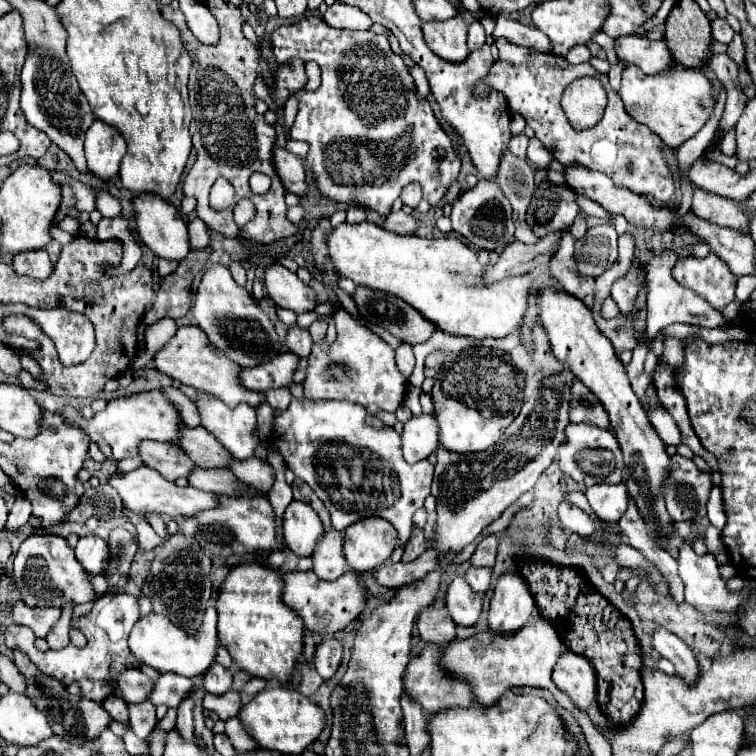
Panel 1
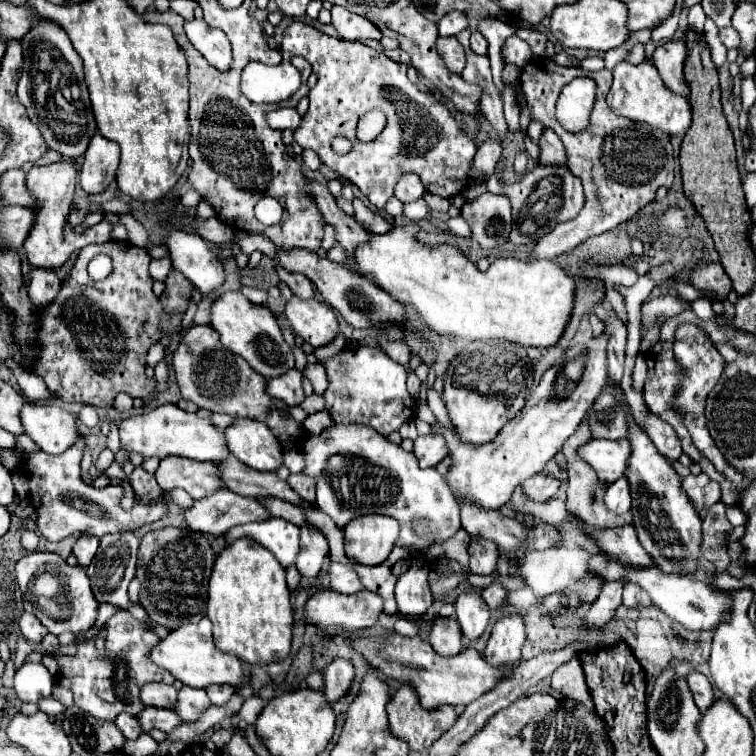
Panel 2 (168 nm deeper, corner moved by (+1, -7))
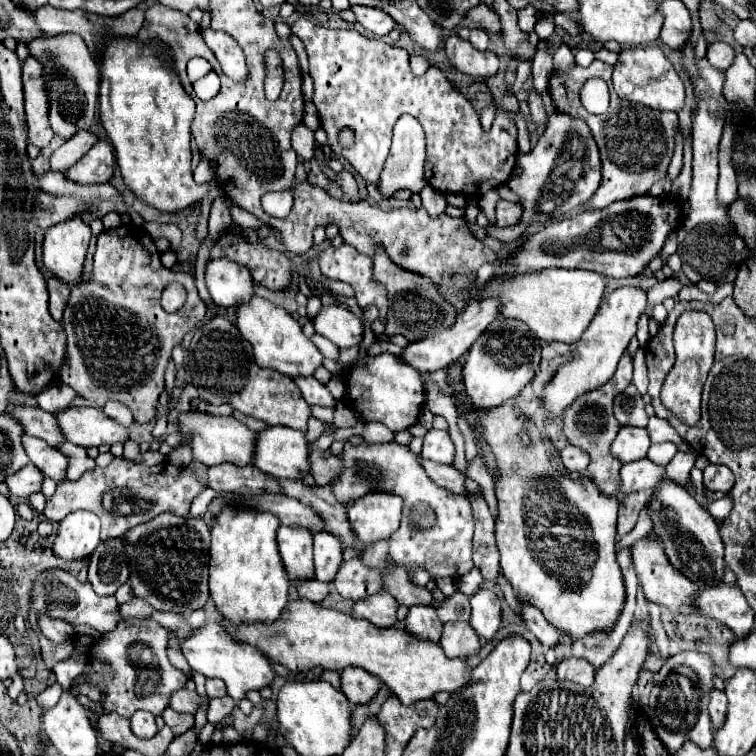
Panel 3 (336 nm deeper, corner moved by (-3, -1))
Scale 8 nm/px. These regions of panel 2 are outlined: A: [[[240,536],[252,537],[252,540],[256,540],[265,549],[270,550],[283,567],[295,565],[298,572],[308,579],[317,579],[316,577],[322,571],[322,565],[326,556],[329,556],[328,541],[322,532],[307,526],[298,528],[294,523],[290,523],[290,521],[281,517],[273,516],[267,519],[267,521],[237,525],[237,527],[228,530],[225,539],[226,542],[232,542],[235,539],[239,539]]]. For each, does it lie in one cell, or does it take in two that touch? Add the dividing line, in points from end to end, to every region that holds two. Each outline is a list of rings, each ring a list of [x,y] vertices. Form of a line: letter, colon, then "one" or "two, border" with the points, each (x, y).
A: two, border (299, 528), (299, 550), (296, 554), (295, 564)

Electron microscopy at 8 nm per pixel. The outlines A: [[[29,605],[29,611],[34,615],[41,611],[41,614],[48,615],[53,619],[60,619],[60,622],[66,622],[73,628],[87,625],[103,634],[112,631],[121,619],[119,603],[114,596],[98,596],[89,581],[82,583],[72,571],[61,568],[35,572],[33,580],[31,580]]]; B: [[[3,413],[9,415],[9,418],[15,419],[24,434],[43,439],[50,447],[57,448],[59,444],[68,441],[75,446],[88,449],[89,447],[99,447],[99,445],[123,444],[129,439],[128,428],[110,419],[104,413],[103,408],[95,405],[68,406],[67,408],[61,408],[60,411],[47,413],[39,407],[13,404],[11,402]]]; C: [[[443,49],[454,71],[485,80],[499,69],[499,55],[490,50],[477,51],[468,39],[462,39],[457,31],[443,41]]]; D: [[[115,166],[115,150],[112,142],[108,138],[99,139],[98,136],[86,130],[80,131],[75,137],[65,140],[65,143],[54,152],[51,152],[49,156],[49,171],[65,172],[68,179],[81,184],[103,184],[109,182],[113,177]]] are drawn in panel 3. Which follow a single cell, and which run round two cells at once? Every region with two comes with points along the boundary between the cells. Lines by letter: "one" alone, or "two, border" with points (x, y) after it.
A: one
B: two, border (53, 413), (52, 419), (60, 435), (65, 440)
C: one
D: two, border (99, 140), (81, 157), (64, 171)

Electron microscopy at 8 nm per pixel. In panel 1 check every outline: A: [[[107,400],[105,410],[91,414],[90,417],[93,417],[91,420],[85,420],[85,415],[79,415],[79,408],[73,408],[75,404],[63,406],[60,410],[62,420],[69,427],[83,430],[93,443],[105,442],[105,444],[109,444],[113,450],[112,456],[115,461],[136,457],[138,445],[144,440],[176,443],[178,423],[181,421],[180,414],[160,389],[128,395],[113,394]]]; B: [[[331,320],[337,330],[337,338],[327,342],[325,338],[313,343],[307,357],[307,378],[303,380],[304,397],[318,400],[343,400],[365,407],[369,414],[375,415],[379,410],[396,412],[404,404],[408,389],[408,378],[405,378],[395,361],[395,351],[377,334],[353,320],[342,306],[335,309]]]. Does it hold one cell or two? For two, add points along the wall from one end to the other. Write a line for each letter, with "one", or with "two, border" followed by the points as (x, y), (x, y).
A: one
B: one

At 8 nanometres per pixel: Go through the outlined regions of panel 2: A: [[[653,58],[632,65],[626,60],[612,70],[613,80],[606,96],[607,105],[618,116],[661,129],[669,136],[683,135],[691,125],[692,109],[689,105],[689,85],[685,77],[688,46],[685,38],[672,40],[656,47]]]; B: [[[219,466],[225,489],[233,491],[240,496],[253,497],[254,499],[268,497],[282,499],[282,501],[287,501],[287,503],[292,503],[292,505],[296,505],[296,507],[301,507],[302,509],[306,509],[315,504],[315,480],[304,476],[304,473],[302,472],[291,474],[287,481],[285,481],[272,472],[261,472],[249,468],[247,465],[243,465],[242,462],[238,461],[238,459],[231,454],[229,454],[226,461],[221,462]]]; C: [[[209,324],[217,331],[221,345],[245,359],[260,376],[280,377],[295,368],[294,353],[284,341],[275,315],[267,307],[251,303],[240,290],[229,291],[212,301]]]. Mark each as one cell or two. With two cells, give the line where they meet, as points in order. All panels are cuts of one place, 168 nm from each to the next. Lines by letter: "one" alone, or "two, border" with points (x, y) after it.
A: two, border (651, 60), (661, 80), (673, 92), (688, 99)
B: two, border (287, 481), (294, 490), (312, 504)
C: one

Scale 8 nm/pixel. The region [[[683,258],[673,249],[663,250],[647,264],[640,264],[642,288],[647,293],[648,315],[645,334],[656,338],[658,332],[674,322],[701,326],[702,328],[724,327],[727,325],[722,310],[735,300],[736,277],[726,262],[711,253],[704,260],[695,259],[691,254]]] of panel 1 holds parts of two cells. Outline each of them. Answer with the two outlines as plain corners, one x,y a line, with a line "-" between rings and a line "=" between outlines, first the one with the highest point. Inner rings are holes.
673,249
663,250
661,254
655,257
647,264
640,264
639,269
642,271
642,288
647,293
648,315
646,319
645,334
649,338
656,338
658,332
662,332
663,328
667,328
674,322
686,323
689,325
701,326
702,328
724,327
727,325
722,315
722,311
717,310
711,304
707,303
702,296
695,293
694,290
688,290
680,286
672,276
672,265
677,263
680,254
=
713,253
704,260
686,256
672,265
672,276
680,286
694,290
719,311
735,300
736,277
725,261

